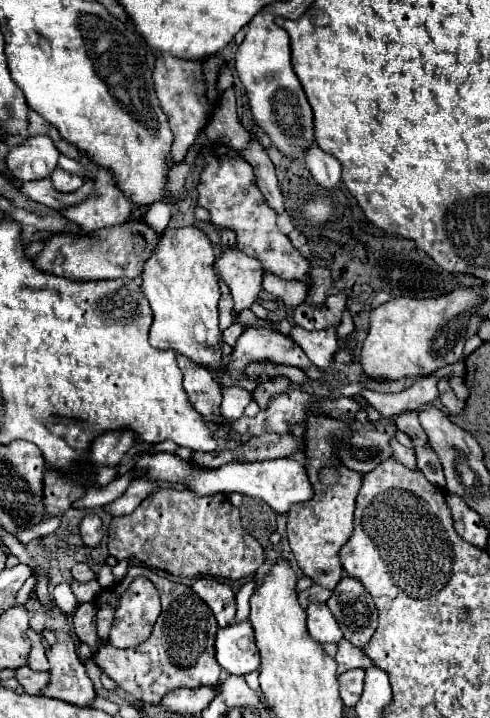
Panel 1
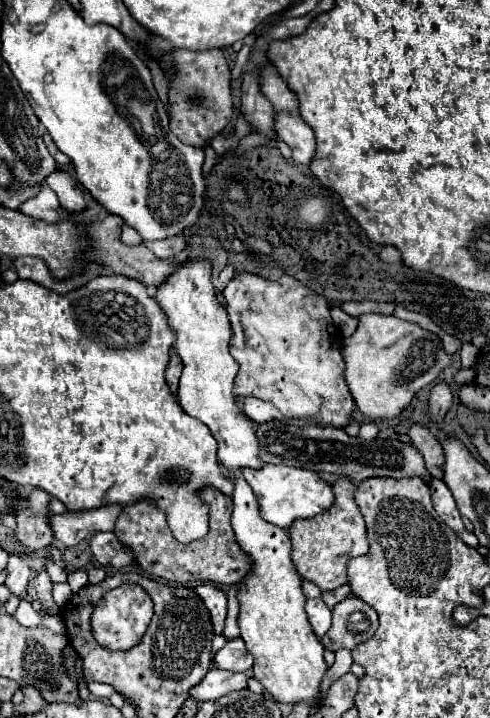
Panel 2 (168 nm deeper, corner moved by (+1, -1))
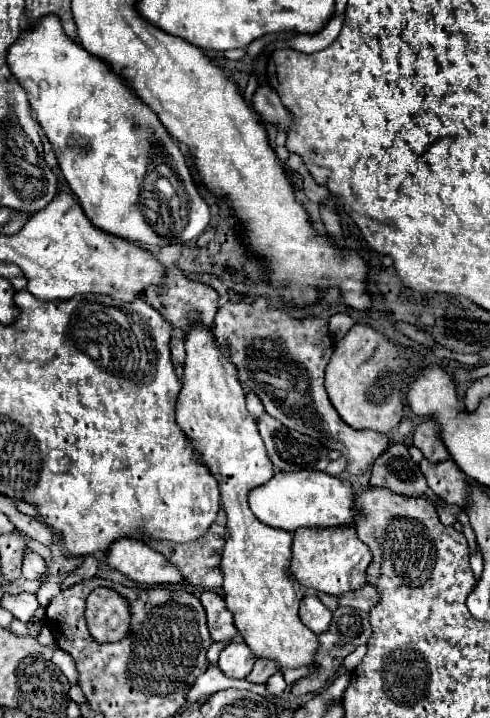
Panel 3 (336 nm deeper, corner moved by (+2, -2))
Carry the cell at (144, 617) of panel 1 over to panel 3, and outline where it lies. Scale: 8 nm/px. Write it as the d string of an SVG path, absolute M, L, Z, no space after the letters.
M102 586L88 596L86 622L94 640L112 644L126 638L130 630L130 618L130 602L116 590Z

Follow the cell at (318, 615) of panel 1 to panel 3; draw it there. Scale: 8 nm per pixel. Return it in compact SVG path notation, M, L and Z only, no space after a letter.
M308 594L308 596L304 596L304 600L300 602L300 620L302 620L314 634L322 634L322 632L326 632L326 628L330 626L332 612L330 612L314 594Z

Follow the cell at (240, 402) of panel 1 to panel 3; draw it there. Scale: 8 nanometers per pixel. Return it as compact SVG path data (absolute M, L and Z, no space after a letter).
M234 294L228 298L222 306L218 306L216 318L214 318L214 334L220 340L230 342L230 352L234 358L234 364L238 366L238 378L240 382L258 394L262 400L266 412L280 420L284 426L308 434L316 440L320 440L324 446L330 446L332 450L340 450L344 456L350 458L350 464L346 472L350 474L362 474L368 470L368 466L386 450L388 438L384 434L372 432L372 430L356 430L348 426L338 412L334 412L334 406L324 390L324 370L334 354L334 340L328 330L328 320L320 316L306 316L306 318L294 318L286 310L268 310L268 312L254 312L252 302L244 294Z

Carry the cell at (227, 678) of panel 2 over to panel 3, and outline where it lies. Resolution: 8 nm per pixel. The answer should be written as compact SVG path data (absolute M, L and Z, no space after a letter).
M258 658L254 668L252 668L252 672L246 676L246 680L252 682L252 684L264 684L268 680L268 676L272 676L274 672L278 672L276 666L270 666L270 662Z

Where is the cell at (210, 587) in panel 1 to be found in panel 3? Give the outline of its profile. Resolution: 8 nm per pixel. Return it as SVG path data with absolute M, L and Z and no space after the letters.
M202 592L200 602L208 616L208 630L212 634L212 640L230 642L236 636L236 626L232 622L230 610L226 610L224 598L216 592Z

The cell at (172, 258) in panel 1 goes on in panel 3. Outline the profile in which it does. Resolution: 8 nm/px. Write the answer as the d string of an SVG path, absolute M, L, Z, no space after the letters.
M200 320L190 322L190 328L184 336L186 362L182 392L176 402L176 422L184 434L192 440L194 448L202 454L204 462L210 466L210 472L216 476L222 494L222 508L228 514L226 526L226 546L222 552L222 572L224 572L224 600L228 610L234 614L234 624L242 634L246 646L254 652L256 658L266 658L278 664L278 670L284 668L312 668L318 652L318 636L308 630L298 616L298 604L304 598L302 586L290 574L290 546L292 534L286 530L270 528L262 524L248 506L248 490L266 482L264 474L274 474L272 462L266 456L262 436L258 432L256 420L246 410L246 394L238 380L238 368L232 364L230 348L220 346L212 328Z

